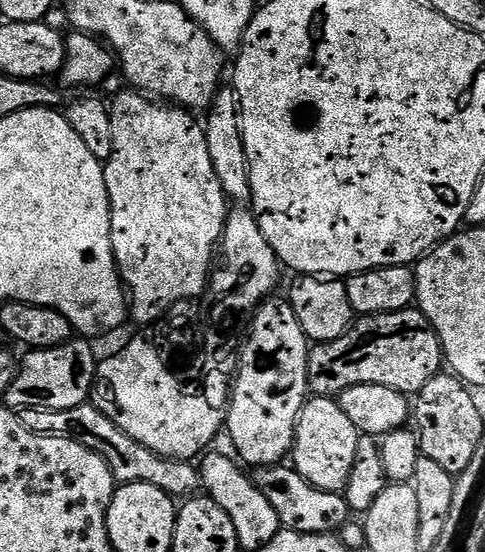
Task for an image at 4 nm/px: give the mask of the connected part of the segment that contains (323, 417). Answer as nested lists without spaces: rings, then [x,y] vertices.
[[[311,396],[294,428],[292,468],[308,483],[329,493],[342,493],[352,475],[359,431],[333,397]]]

